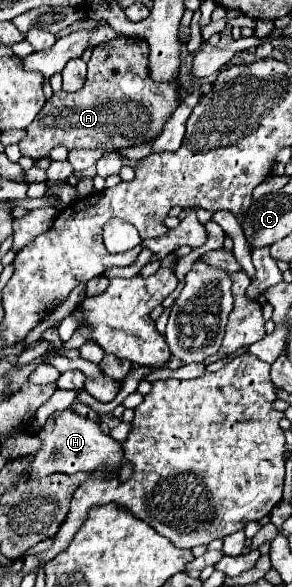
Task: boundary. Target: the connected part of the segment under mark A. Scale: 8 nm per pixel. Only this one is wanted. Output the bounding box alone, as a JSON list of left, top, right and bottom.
[20,37,178,161]

